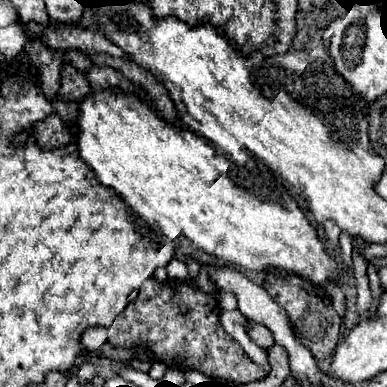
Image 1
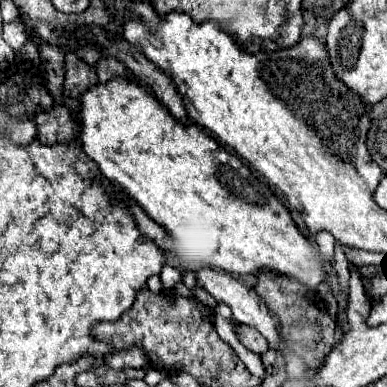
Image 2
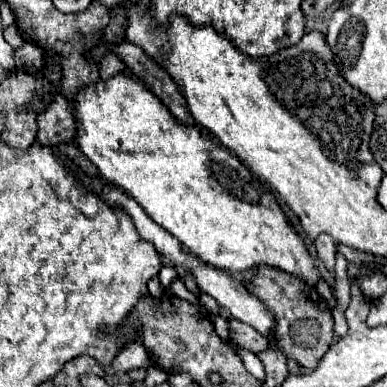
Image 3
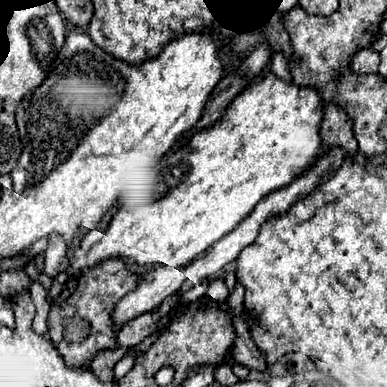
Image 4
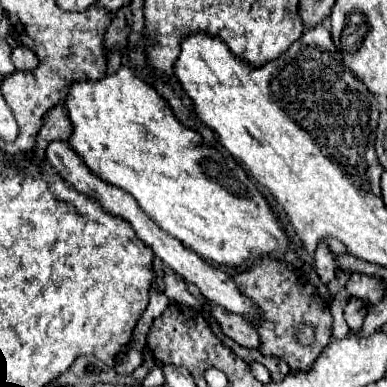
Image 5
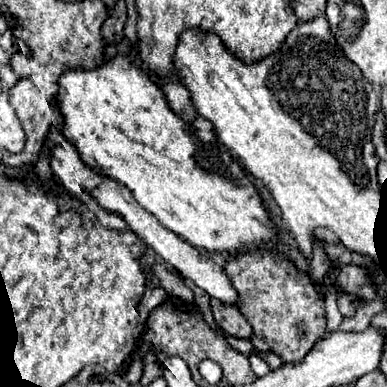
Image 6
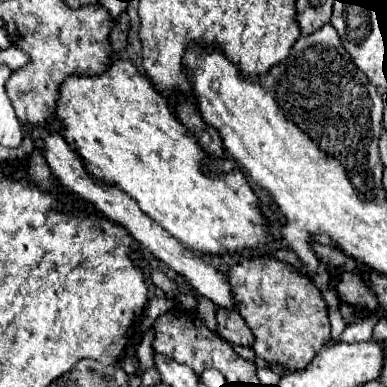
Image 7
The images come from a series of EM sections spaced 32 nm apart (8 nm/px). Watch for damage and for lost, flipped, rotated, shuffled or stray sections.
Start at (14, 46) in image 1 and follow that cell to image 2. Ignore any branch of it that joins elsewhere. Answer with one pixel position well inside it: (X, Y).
(15, 34)

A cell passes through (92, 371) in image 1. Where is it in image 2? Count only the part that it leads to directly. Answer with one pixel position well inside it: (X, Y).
(90, 381)

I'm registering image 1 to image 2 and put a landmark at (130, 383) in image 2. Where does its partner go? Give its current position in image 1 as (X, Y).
(135, 376)

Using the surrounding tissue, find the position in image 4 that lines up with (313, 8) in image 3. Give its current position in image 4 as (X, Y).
(79, 11)

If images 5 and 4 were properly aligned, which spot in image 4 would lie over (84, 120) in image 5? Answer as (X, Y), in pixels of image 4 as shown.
(308, 123)

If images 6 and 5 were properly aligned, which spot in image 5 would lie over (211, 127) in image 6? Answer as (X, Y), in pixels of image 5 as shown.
(216, 135)

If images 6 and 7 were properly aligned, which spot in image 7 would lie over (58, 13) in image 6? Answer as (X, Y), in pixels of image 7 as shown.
(63, 21)

